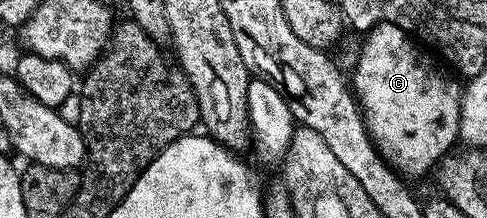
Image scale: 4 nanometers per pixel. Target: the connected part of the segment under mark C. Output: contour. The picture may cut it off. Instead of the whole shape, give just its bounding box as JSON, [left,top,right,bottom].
[352,24,463,177]

